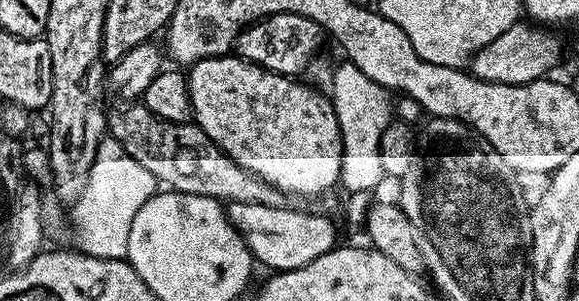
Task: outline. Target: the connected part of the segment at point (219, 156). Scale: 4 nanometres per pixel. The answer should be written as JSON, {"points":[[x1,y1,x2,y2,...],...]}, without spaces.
{"points":[[142,104,136,105,135,108,135,114,125,115,116,126,114,123,113,137,125,148,125,152,129,152,129,156,133,156,133,160,137,160,137,164,153,172,156,183,162,184,166,189,175,190,179,194,200,194,218,198,224,204,228,202,265,204,269,208,284,205,285,195,282,190,278,190,276,186,270,186,253,172,241,168,241,164,233,161,198,124,192,124,190,121,167,122,156,114,150,114,147,107]]}

